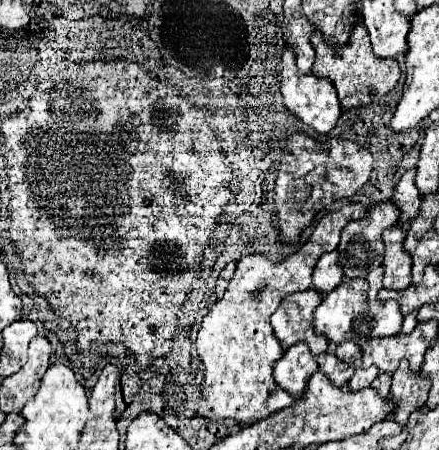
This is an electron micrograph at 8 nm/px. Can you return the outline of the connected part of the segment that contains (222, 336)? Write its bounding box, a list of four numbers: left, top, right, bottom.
[195,203,367,425]

